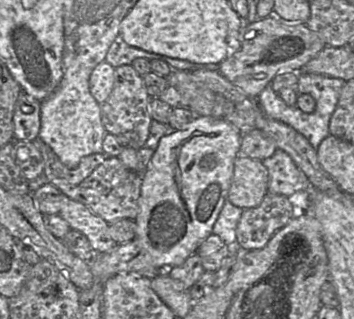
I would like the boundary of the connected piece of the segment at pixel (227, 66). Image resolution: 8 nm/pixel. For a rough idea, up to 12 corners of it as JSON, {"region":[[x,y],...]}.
{"region":[[269,16],[245,28],[218,72],[257,100],[278,74],[325,47],[307,24]]}

